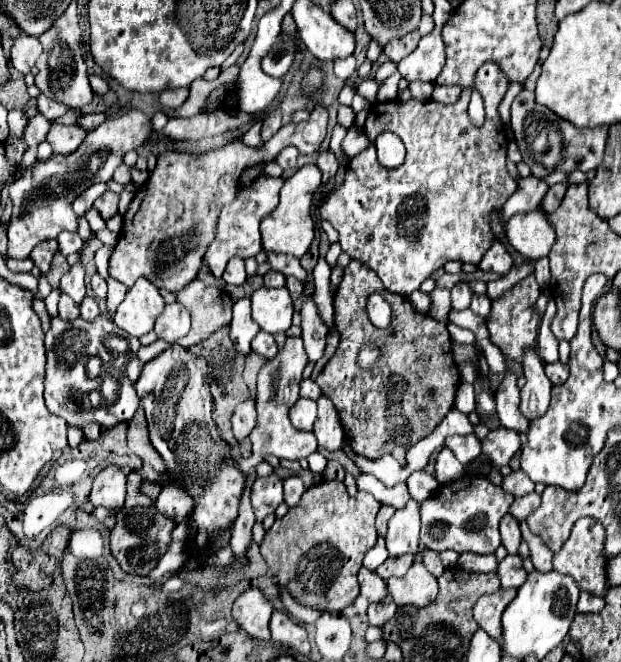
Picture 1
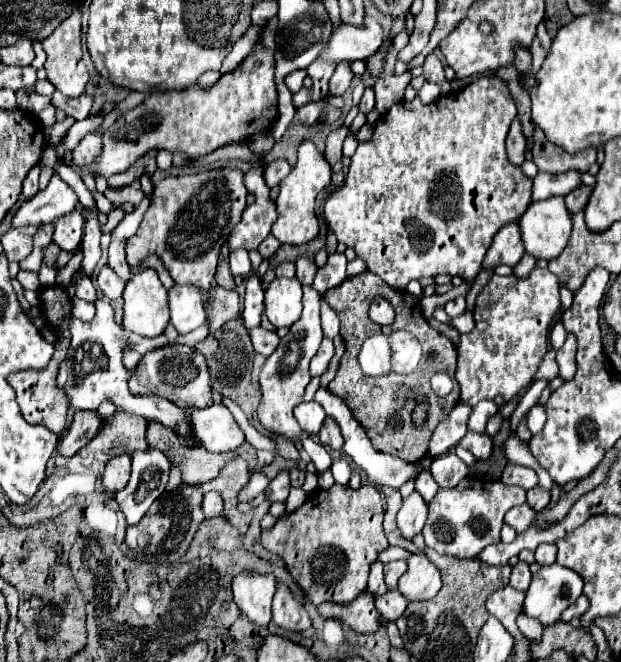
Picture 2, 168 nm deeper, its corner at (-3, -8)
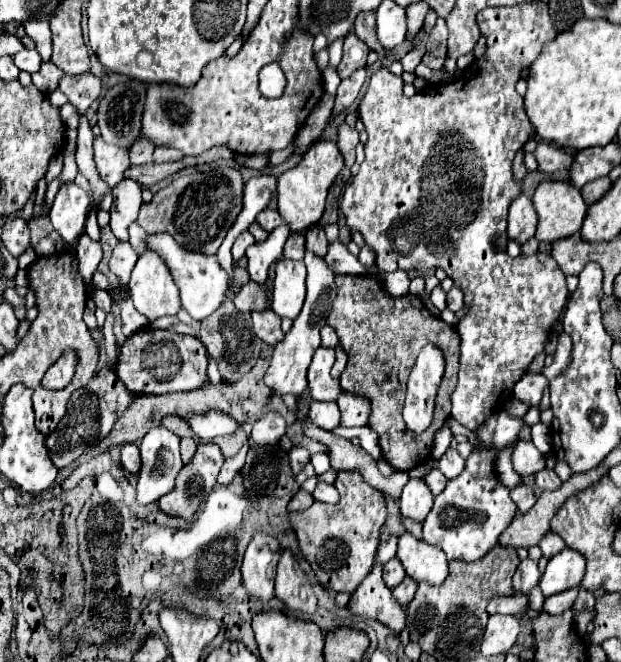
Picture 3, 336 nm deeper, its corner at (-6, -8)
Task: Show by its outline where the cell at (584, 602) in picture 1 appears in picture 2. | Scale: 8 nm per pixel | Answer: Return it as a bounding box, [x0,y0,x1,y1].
[562,595,588,621]

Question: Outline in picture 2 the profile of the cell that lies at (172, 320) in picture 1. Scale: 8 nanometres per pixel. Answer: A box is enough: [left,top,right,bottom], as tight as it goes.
[168,283,206,335]

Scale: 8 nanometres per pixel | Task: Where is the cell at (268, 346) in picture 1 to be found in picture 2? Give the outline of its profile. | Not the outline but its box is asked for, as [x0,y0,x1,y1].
[250,325,280,357]

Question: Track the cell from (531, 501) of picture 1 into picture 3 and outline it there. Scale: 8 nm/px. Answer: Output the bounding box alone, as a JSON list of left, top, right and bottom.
[535,469,561,491]

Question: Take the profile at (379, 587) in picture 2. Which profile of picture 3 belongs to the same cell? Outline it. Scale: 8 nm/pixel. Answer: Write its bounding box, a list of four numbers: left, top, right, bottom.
[377,535,397,565]

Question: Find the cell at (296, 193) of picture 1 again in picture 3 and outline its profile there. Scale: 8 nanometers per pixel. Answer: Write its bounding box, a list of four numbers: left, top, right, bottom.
[277,141,343,231]

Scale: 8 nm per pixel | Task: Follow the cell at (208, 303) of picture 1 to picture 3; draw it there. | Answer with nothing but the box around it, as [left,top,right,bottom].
[233,281,267,313]

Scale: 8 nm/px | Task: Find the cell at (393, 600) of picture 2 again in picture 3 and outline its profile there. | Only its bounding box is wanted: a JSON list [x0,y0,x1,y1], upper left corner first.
[393,577,417,605]

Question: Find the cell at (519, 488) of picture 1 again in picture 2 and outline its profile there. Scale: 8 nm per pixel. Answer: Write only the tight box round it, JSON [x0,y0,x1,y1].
[502,463,538,489]

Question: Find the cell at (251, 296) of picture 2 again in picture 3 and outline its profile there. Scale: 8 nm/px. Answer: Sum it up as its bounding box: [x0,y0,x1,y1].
[245,225,291,285]

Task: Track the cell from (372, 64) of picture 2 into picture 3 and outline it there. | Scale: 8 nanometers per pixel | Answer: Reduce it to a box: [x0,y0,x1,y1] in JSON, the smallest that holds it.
[337,123,359,167]

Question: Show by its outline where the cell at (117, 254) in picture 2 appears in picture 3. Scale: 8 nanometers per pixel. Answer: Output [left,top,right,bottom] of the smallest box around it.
[111,179,141,241]

